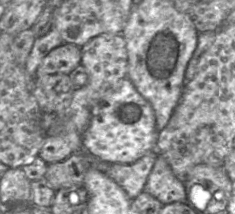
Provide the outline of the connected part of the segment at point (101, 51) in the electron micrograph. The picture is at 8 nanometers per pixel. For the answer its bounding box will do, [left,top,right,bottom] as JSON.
[38,34,128,164]

